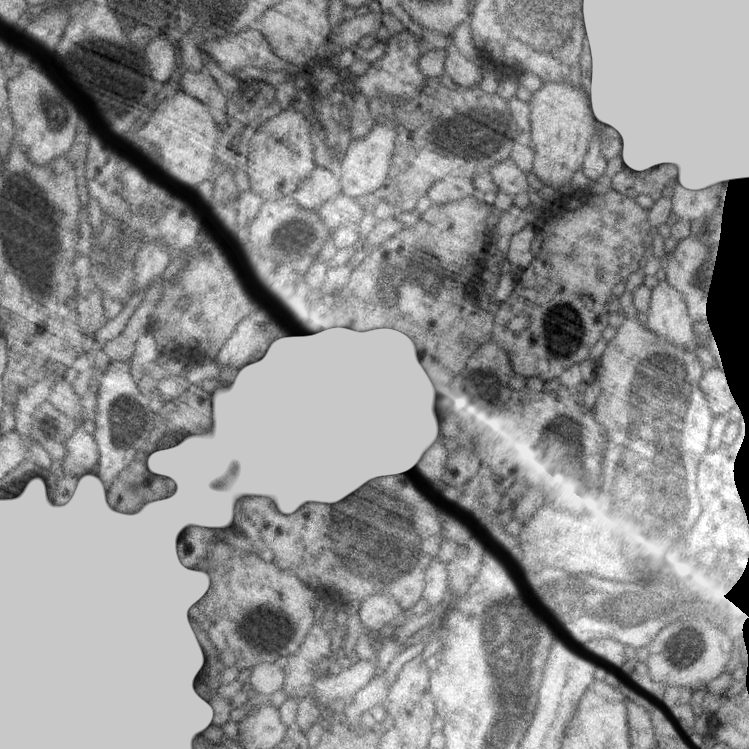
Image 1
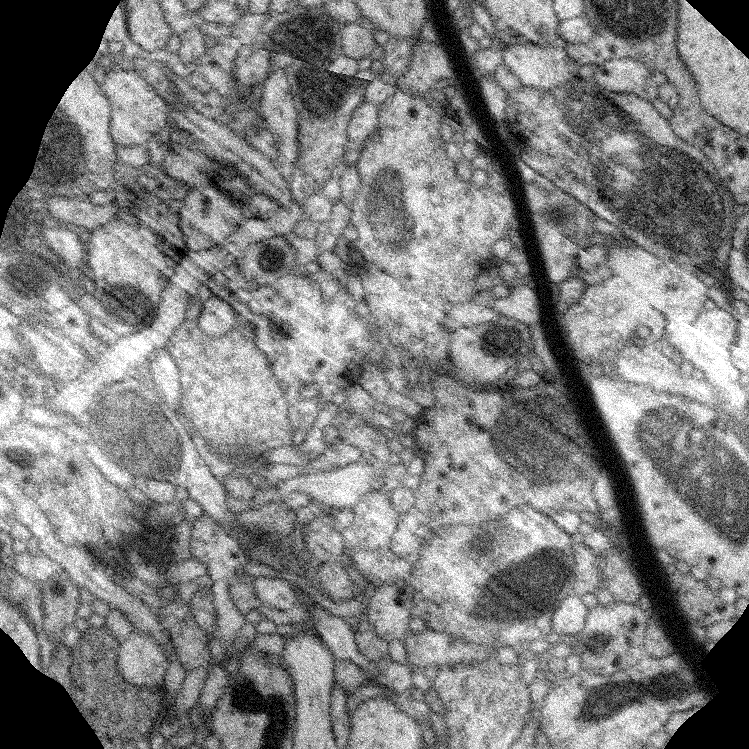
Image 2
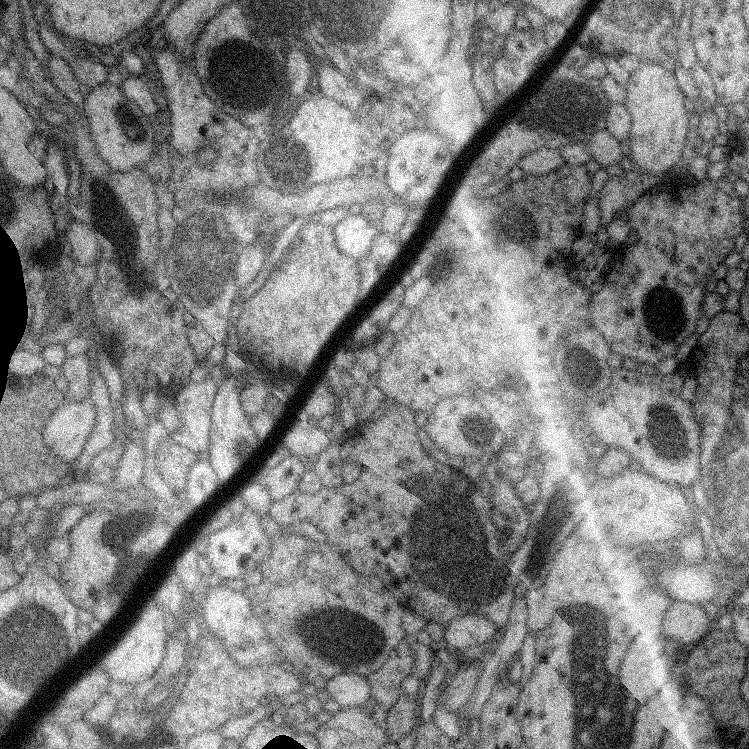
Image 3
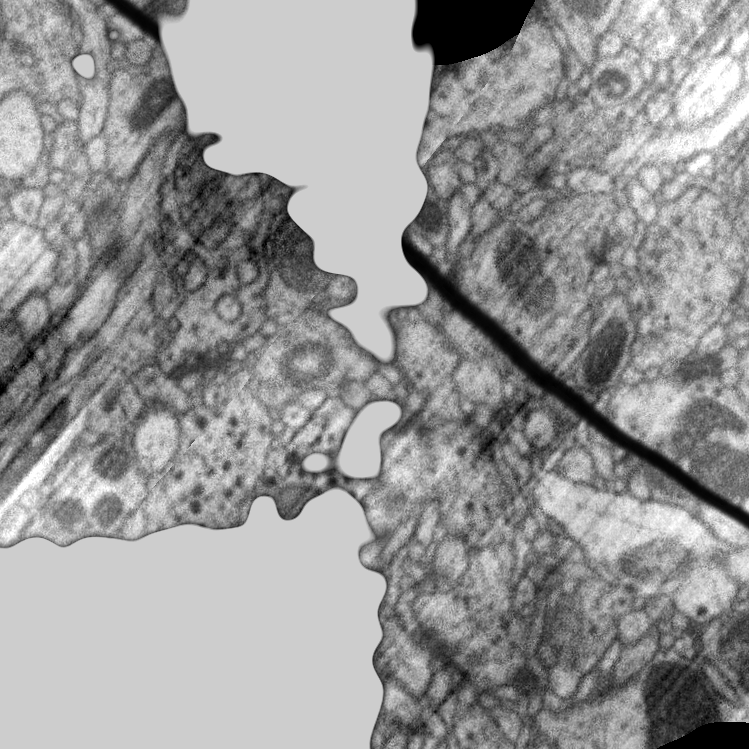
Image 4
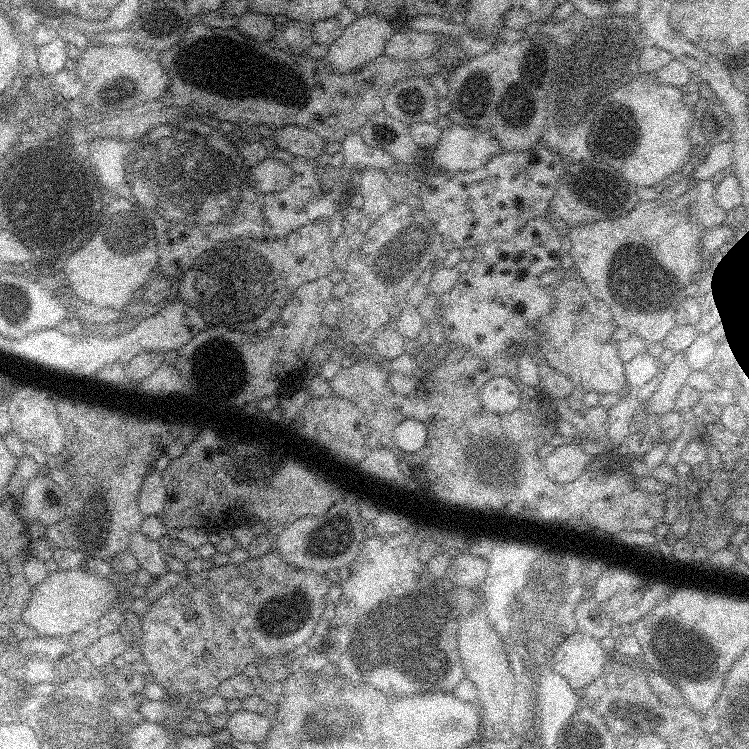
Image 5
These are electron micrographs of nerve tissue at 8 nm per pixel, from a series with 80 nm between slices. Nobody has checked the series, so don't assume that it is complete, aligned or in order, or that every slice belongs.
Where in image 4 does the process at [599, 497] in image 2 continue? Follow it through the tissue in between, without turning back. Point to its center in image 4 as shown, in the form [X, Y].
[452, 560]

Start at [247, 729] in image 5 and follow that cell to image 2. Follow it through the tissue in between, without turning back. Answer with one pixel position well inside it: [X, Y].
[539, 66]

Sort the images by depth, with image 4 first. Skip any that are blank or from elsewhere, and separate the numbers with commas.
4, 5, 1, 3, 2

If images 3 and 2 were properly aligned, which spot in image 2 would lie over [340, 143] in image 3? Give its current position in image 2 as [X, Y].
[143, 253]

